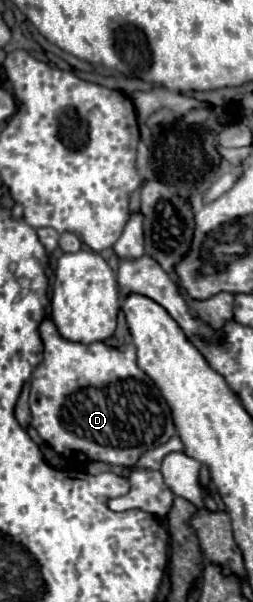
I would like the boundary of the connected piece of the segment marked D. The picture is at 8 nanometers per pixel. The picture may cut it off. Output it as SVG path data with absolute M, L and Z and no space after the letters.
M49 318L39 324L39 334L45 350L43 362L31 374L31 426L57 454L69 460L81 458L81 462L107 462L131 468L143 452L157 448L175 436L171 408L161 394L157 402L157 386L137 366L137 350L133 344L113 348L103 342L69 342L59 336L55 324Z

